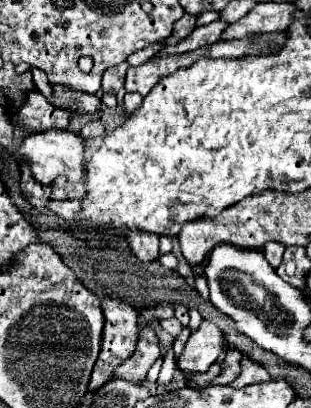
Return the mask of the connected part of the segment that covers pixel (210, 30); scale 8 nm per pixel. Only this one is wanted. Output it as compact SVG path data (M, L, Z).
M218 19L210 25L204 25L204 27L196 27L192 31L192 39L186 37L184 41L178 41L176 45L166 45L162 51L158 51L156 55L168 55L168 53L186 53L188 49L200 49L204 45L214 45L218 39L220 39L220 33L228 27L226 21Z

